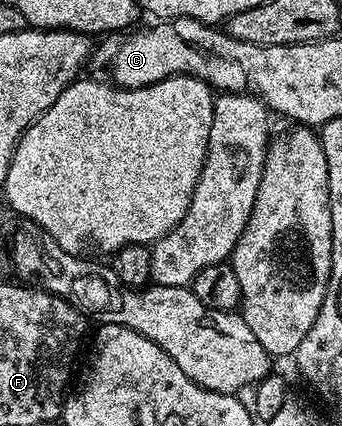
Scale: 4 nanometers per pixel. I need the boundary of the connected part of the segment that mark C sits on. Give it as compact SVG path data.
M166 23L144 31L114 33L107 36L98 49L110 73L109 80L124 88L144 88L148 84L170 79L174 75L192 75L204 80L208 85L225 94L241 94L248 87L246 73L235 60L207 55L201 49L178 37L173 26Z

